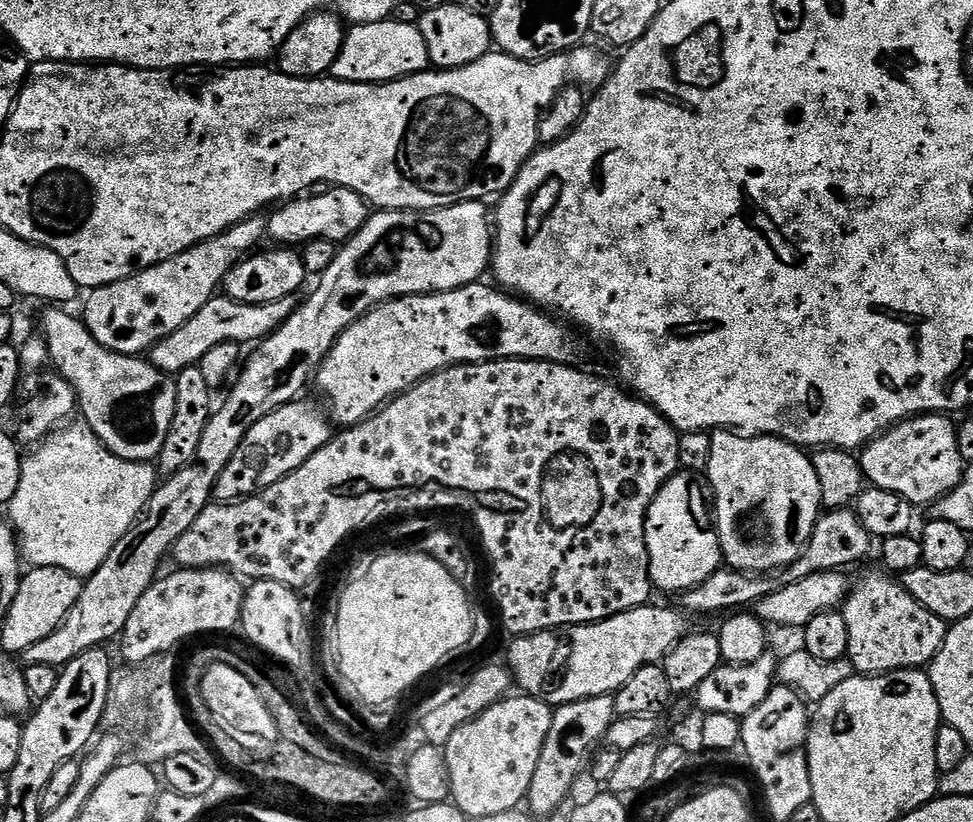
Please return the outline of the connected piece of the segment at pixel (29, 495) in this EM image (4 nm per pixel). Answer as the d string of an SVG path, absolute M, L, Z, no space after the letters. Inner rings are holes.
M65 423L51 432L29 451L32 452L29 456L27 453L23 457L18 494L14 494L10 505L10 523L18 537L23 559L31 567L54 566L58 570L70 570L70 574L87 578L94 575L122 536L140 519L157 490L158 472L151 463L127 460L114 454L96 437L88 424L72 423Z

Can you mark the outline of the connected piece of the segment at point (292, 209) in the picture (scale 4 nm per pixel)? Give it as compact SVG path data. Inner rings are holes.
M335 186L329 187L326 194L304 194L299 198L293 198L281 203L276 210L273 216L267 217L267 235L273 236L276 239L275 243L280 246L303 246L310 240L346 241L368 221L370 215L368 201L354 194L354 190Z

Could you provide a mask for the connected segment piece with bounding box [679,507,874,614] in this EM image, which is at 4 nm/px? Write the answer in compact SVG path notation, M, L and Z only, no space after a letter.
M851 507L833 508L825 511L817 520L810 542L804 547L804 553L779 573L780 581L772 580L776 578L768 574L735 572L733 568L721 566L714 574L710 574L710 578L706 578L706 582L683 593L679 597L681 604L679 607L688 614L724 611L727 613L729 610L740 610L745 606L755 605L756 601L769 596L772 592L777 592L782 585L793 584L802 578L810 578L810 574L848 570L851 564L858 563L867 554L871 544L873 547L873 537L869 536L866 526L862 526L862 522Z

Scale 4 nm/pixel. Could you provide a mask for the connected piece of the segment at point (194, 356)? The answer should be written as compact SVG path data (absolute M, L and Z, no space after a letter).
M223 294L213 295L212 299L190 318L190 322L182 322L174 334L162 338L150 349L150 362L158 370L175 374L184 368L199 365L202 354L214 350L222 342L235 342L241 346L255 345L265 340L272 332L278 331L290 318L290 314L298 307L296 296L278 298L278 302L266 302L265 304L247 304L231 300Z

